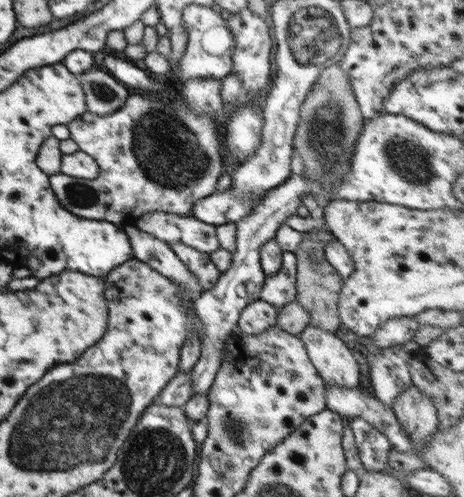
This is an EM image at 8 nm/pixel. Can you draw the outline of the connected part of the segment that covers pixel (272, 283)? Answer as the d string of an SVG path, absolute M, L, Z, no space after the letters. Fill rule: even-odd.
M283 252L282 267L272 275L265 275L260 299L283 307L296 298L297 258L292 252Z

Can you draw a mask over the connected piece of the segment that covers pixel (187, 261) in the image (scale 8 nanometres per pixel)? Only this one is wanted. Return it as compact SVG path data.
M182 242L170 244L170 246L171 250L178 256L178 259L194 274L194 278L198 280L198 284L204 288L204 291L214 287L223 272L220 272L216 265L211 262L209 254L199 252L190 246L185 246Z

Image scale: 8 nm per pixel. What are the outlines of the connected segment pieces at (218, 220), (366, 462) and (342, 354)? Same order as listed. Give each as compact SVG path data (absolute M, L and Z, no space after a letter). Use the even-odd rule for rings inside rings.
M228 188L225 192L214 192L198 199L192 207L192 214L194 214L194 218L216 227L222 223L237 223L238 220L248 215L252 211L252 207L258 205L264 197L266 195L240 200L232 195Z
M354 418L350 423L356 448L366 471L382 471L388 466L388 452L391 442L380 430L368 424L363 418Z
M309 324L298 336L304 341L310 360L325 384L358 387L360 367L350 348L336 334Z

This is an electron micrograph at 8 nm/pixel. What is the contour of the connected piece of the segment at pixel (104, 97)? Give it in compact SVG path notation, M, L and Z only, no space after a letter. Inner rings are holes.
M100 68L77 74L84 93L86 93L86 108L96 115L113 114L124 106L132 91L119 80Z

